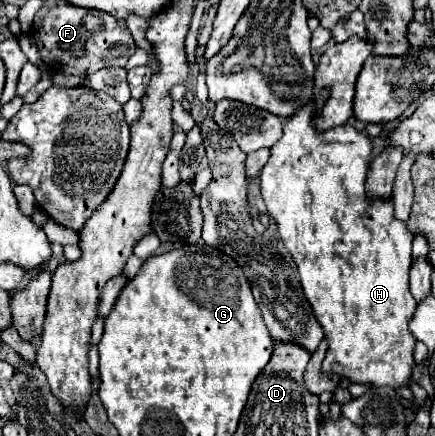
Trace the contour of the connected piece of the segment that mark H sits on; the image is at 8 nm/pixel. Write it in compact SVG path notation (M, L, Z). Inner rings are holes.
M322 88L316 100L310 100L308 104L304 104L304 108L298 108L298 112L294 112L294 116L290 116L284 124L284 136L270 148L270 160L266 162L266 166L262 168L260 174L260 182L262 182L262 198L266 202L268 214L274 218L276 226L278 226L278 234L284 242L284 246L288 248L288 252L292 254L298 272L300 272L300 284L304 290L304 296L308 298L308 302L312 304L312 310L316 314L316 318L320 320L320 326L324 330L324 336L328 340L328 352L326 358L322 362L322 370L332 374L340 374L344 378L350 378L352 382L370 382L372 386L406 386L408 378L410 378L410 370L414 364L412 358L412 348L416 344L416 338L410 334L408 330L408 322L416 310L416 300L410 294L408 288L408 270L410 270L410 262L412 262L412 238L414 234L406 228L406 224L402 220L396 220L394 212L392 212L392 200L368 200L366 194L366 178L368 178L368 166L370 166L370 154L372 154L372 140L366 132L360 132L356 128L352 128L350 124L342 124L342 126L334 126L332 130L320 132L314 124L316 116L320 114L320 108L324 108L324 98L328 98L328 88Z

